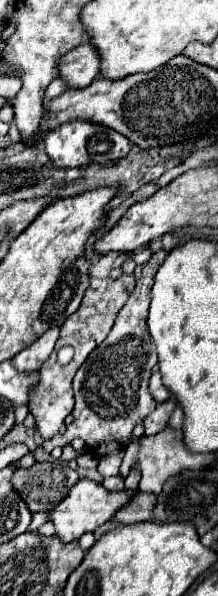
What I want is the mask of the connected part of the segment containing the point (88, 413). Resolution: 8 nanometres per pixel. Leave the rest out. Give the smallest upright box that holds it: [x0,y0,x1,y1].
[42,251,166,457]

